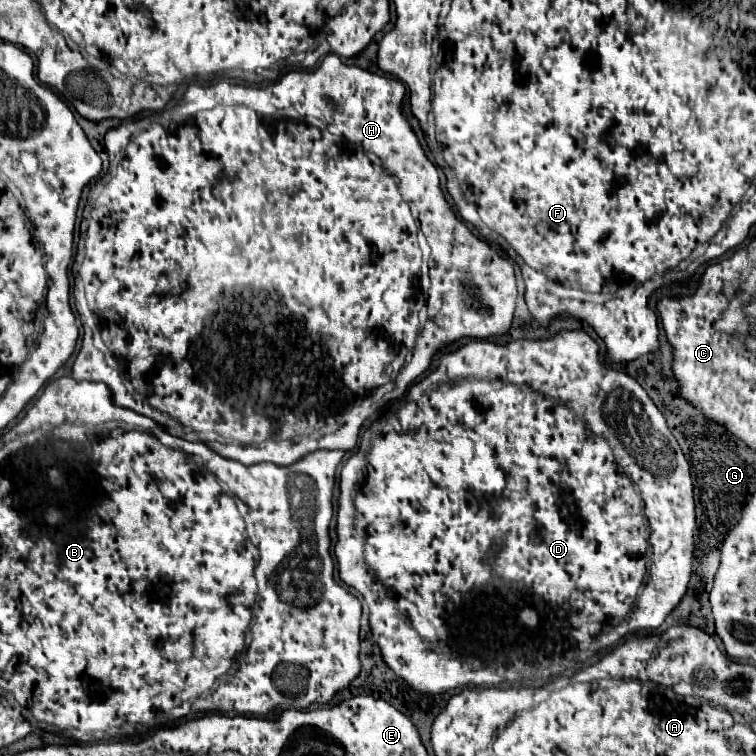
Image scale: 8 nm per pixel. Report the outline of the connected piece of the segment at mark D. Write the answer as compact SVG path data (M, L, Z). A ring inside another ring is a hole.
M562 330L554 338L548 338L548 340L536 340L536 342L516 340L516 342L508 342L506 346L492 344L492 341L489 340L472 340L458 350L454 350L450 354L444 354L440 358L438 370L432 372L430 376L426 376L424 380L420 380L418 384L414 384L410 392L406 394L406 398L402 398L402 400L394 402L390 408L386 408L382 412L382 416L372 422L370 430L366 431L361 438L359 452L352 456L346 462L346 466L342 468L340 498L338 498L338 524L336 524L338 542L336 542L334 554L336 554L336 560L338 560L340 578L364 596L364 602L368 606L369 615L372 618L370 624L378 624L378 620L382 620L382 632L372 632L372 634L374 634L374 638L376 638L376 642L382 650L384 662L400 678L404 678L414 690L418 690L422 694L440 694L440 692L456 688L456 686L480 686L480 684L490 686L490 684L498 684L498 680L514 682L514 680L534 680L534 678L556 676L556 674L564 672L568 666L576 666L578 662L584 662L588 658L586 650L590 650L590 646L602 634L608 634L608 636L616 634L614 638L618 642L622 636L626 636L626 632L632 634L638 628L656 630L666 620L666 616L678 606L678 602L686 594L686 586L688 586L688 580L690 580L690 574L692 574L692 558L694 558L696 512L694 512L694 492L692 492L690 466L688 466L676 438L668 430L664 416L654 406L654 402L648 398L646 390L634 378L630 378L628 374L614 372L610 366L604 366L600 356L598 356L598 344L586 332L583 330ZM374 464L382 464L382 468L388 470L388 486L384 486L384 482L382 482L382 488L380 488L380 478L374 478L374 470L378 468Z

